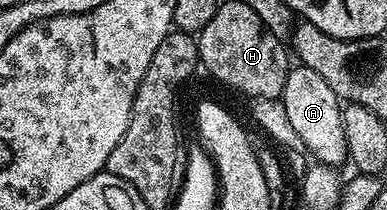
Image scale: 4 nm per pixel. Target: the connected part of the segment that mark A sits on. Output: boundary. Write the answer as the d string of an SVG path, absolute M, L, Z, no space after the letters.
M297 65L289 70L280 101L287 109L287 118L295 133L299 133L299 141L303 141L305 151L313 154L316 162L337 169L341 162L344 164L348 160L347 141L343 137L342 100L338 99L331 85L315 73L315 69Z

